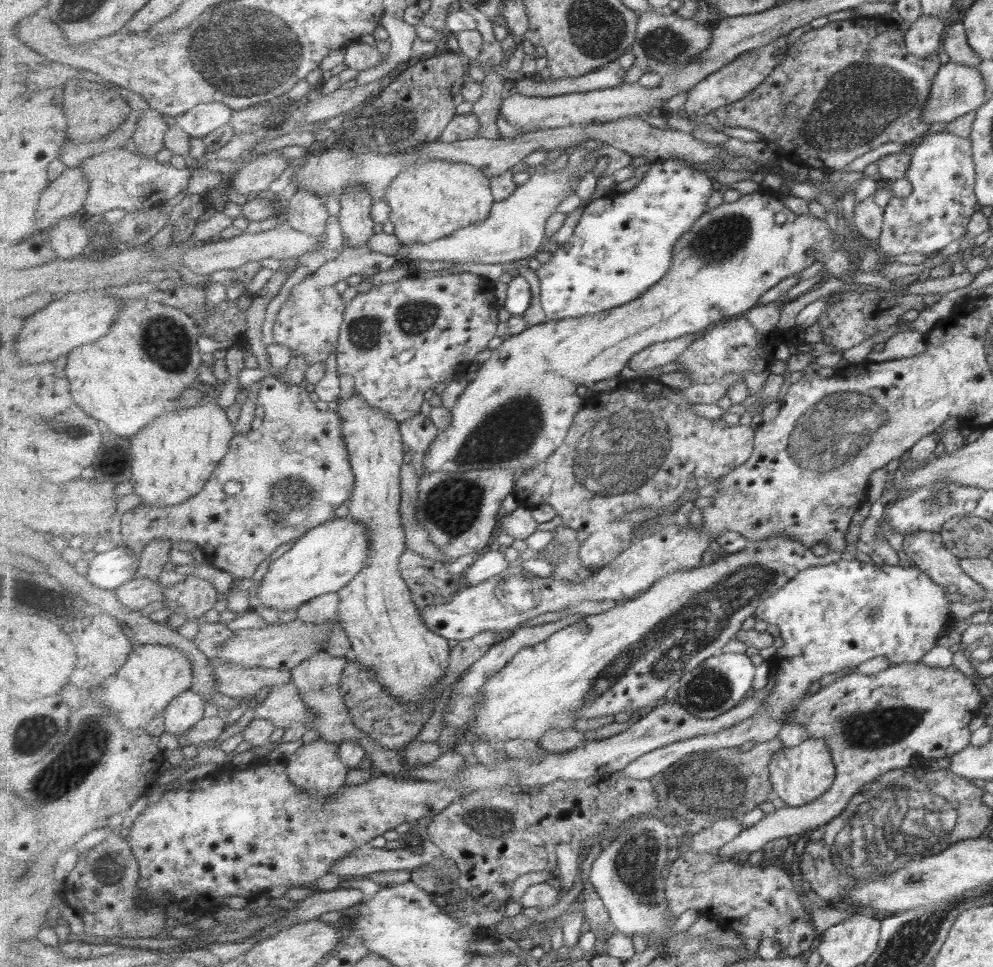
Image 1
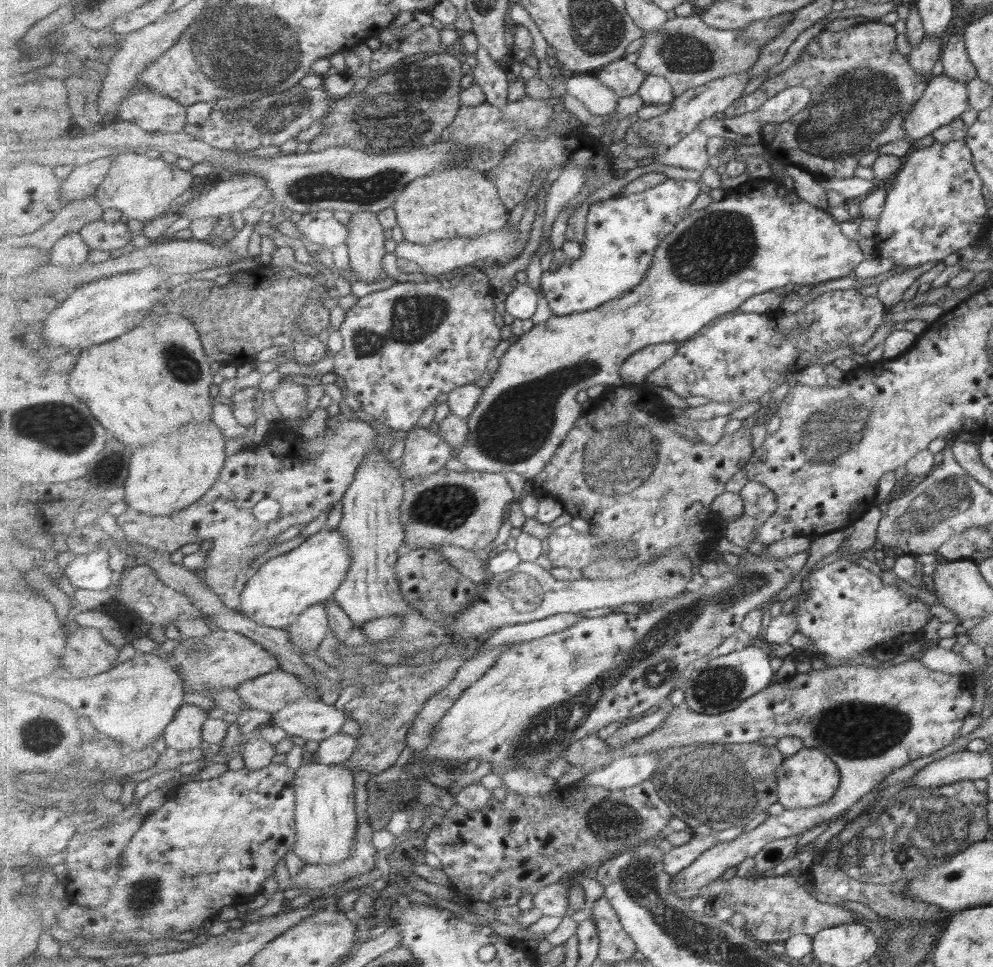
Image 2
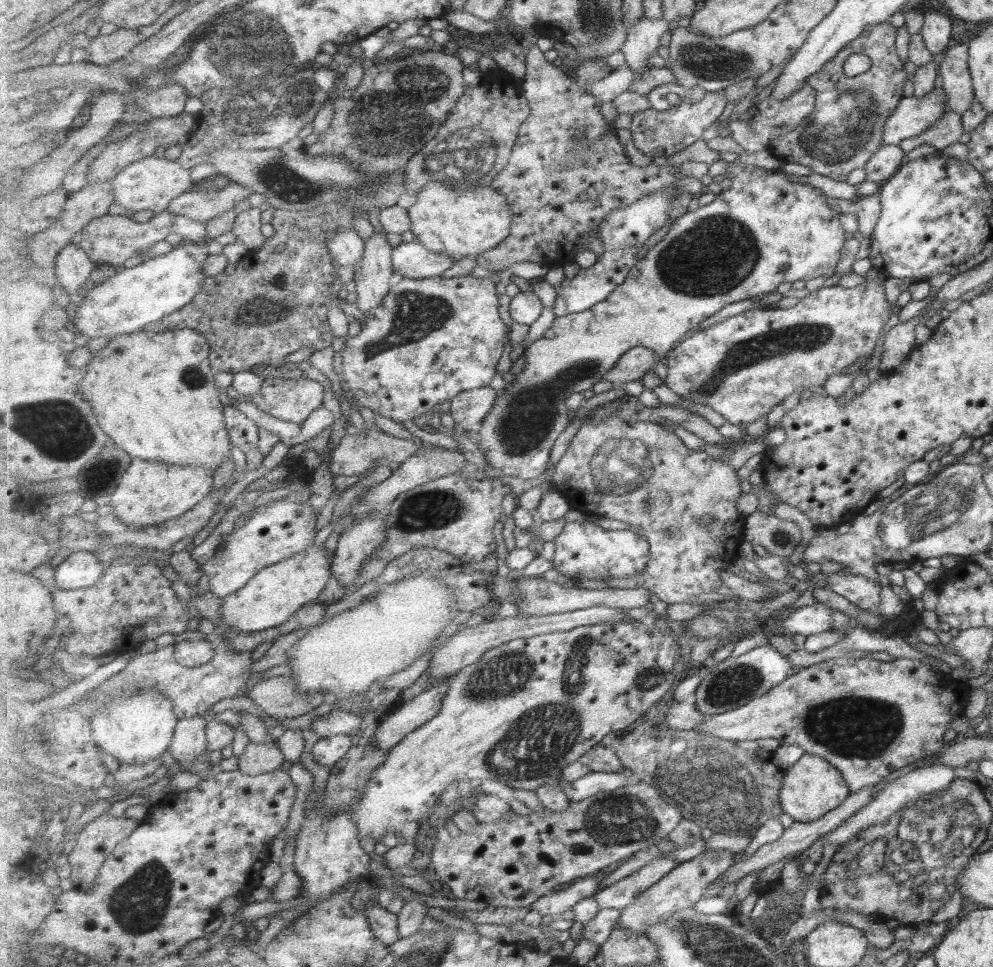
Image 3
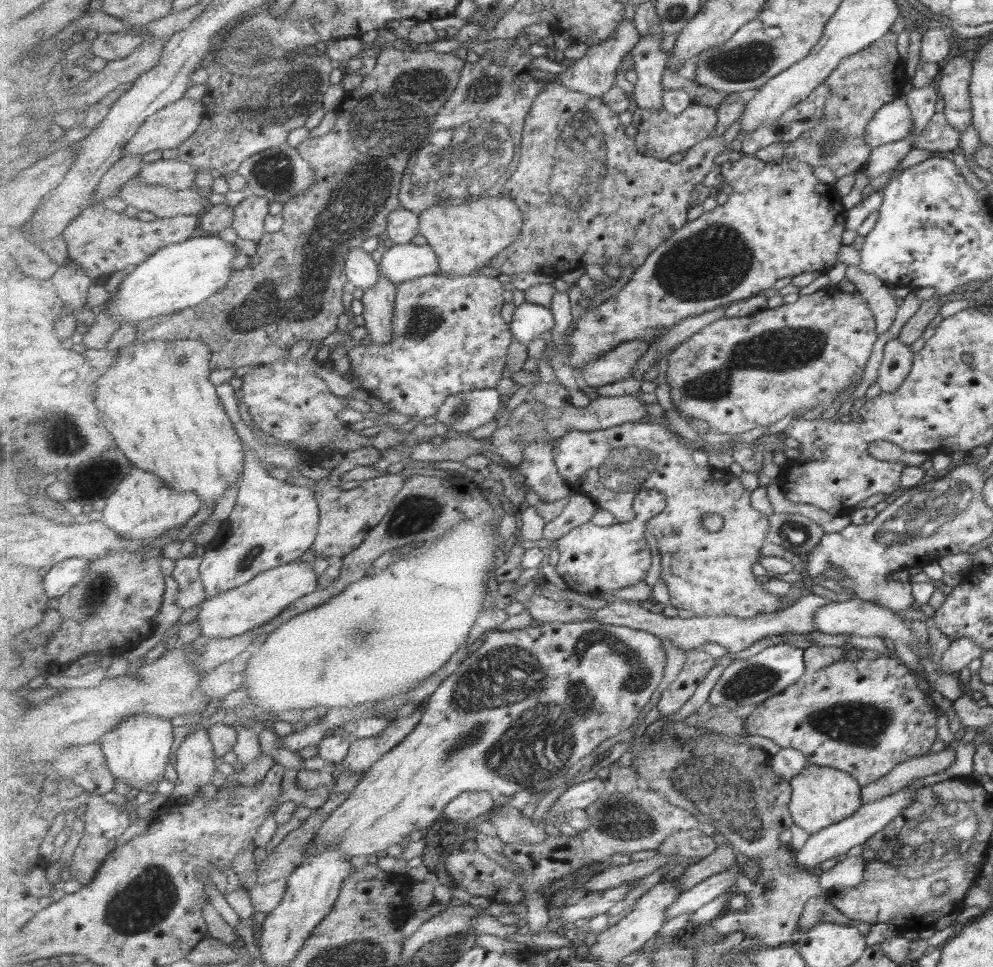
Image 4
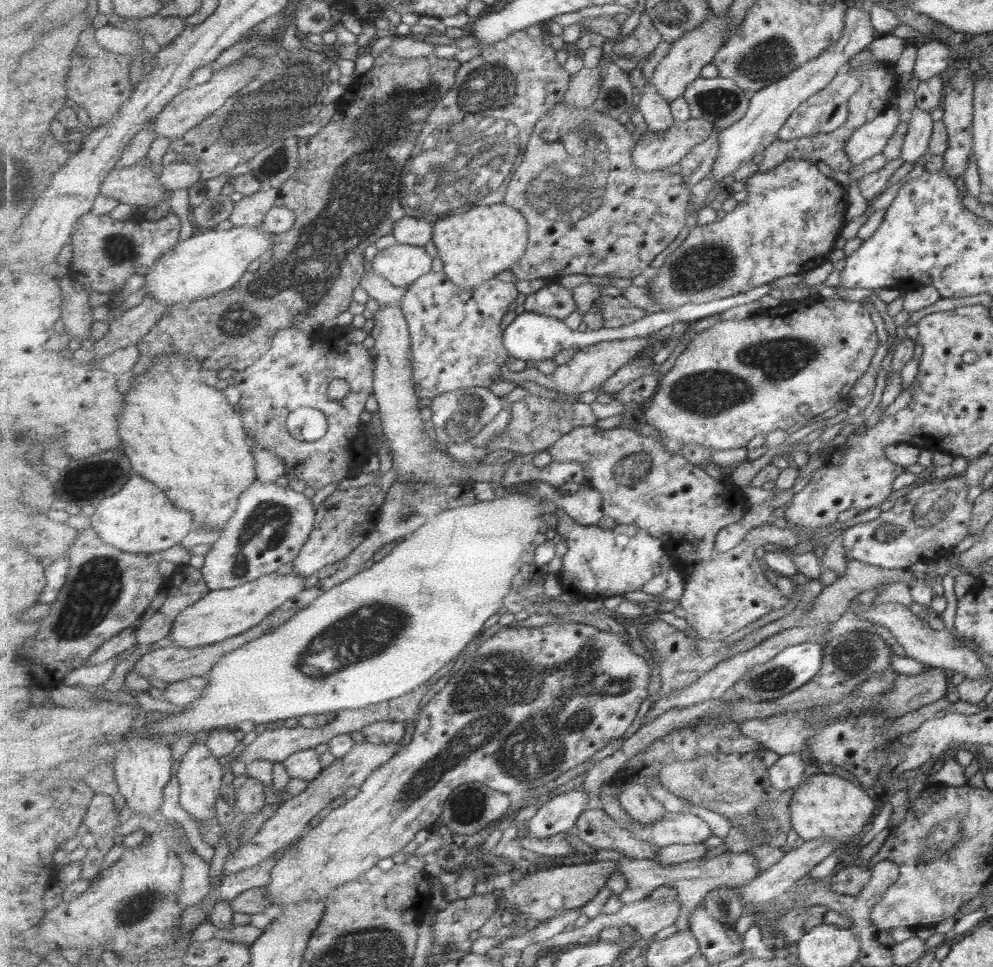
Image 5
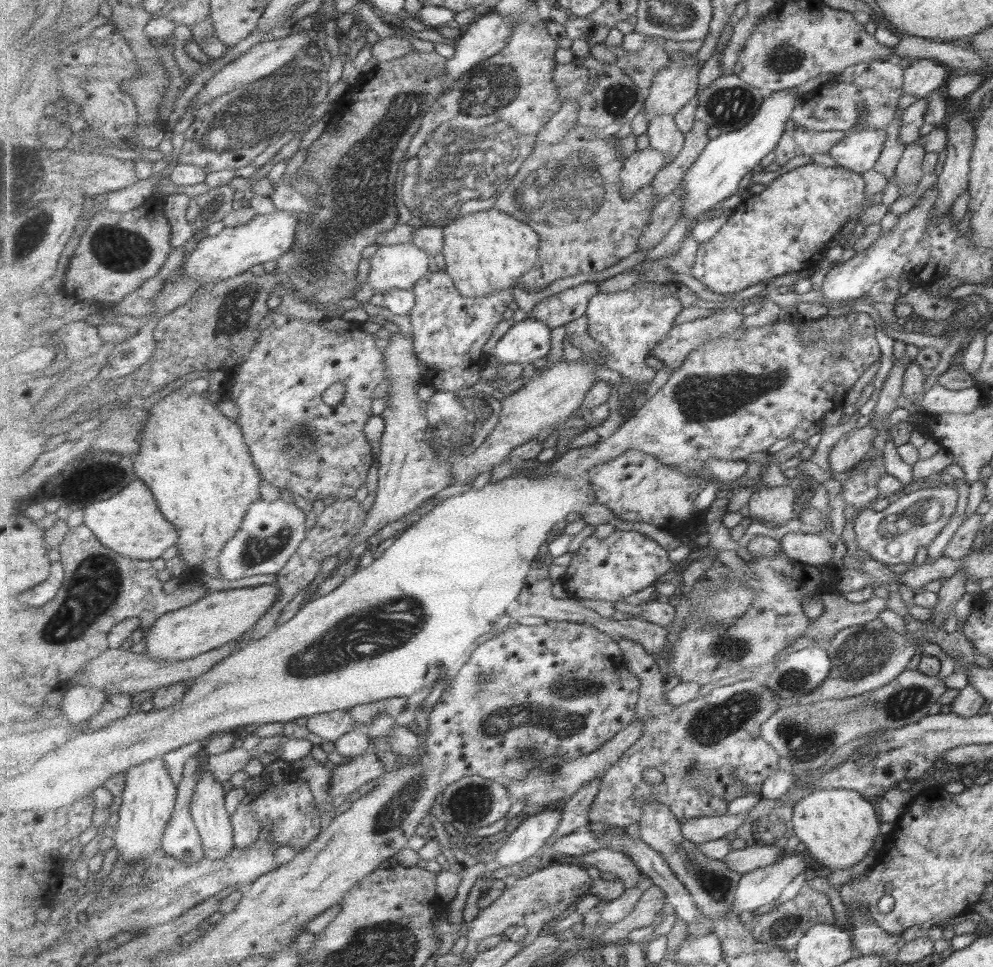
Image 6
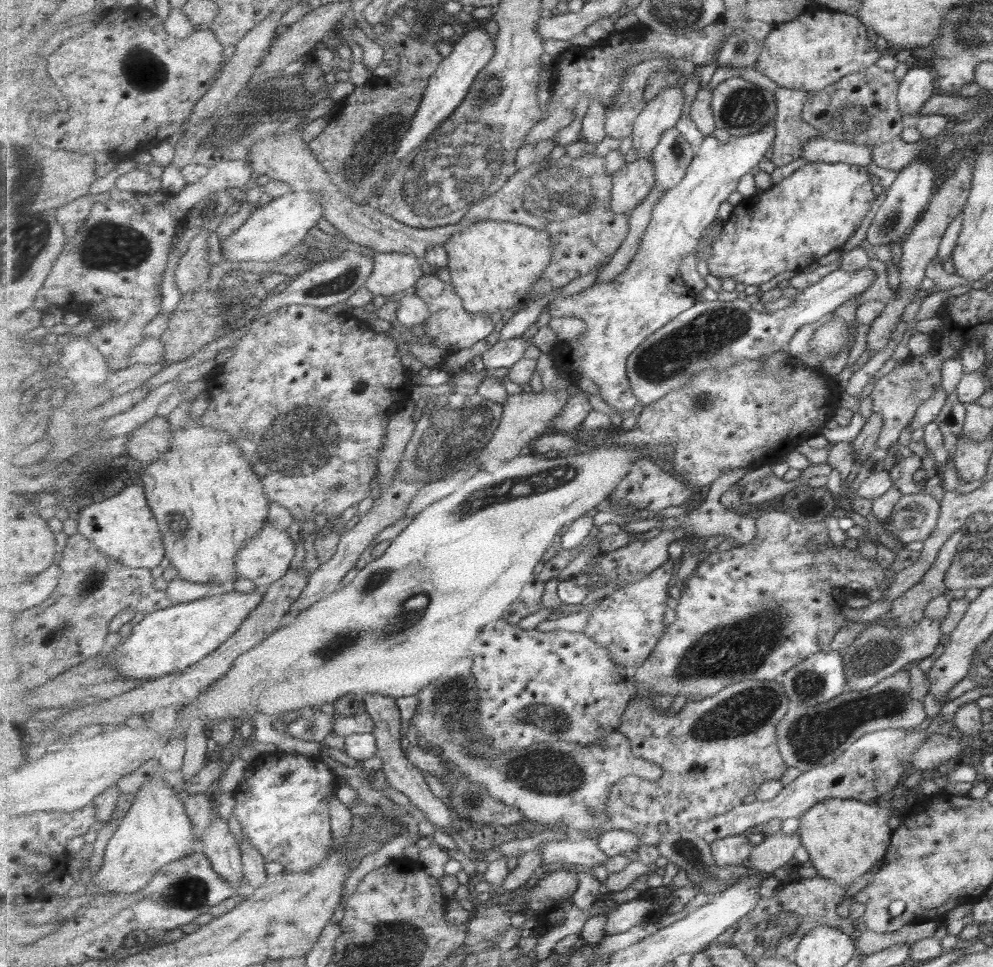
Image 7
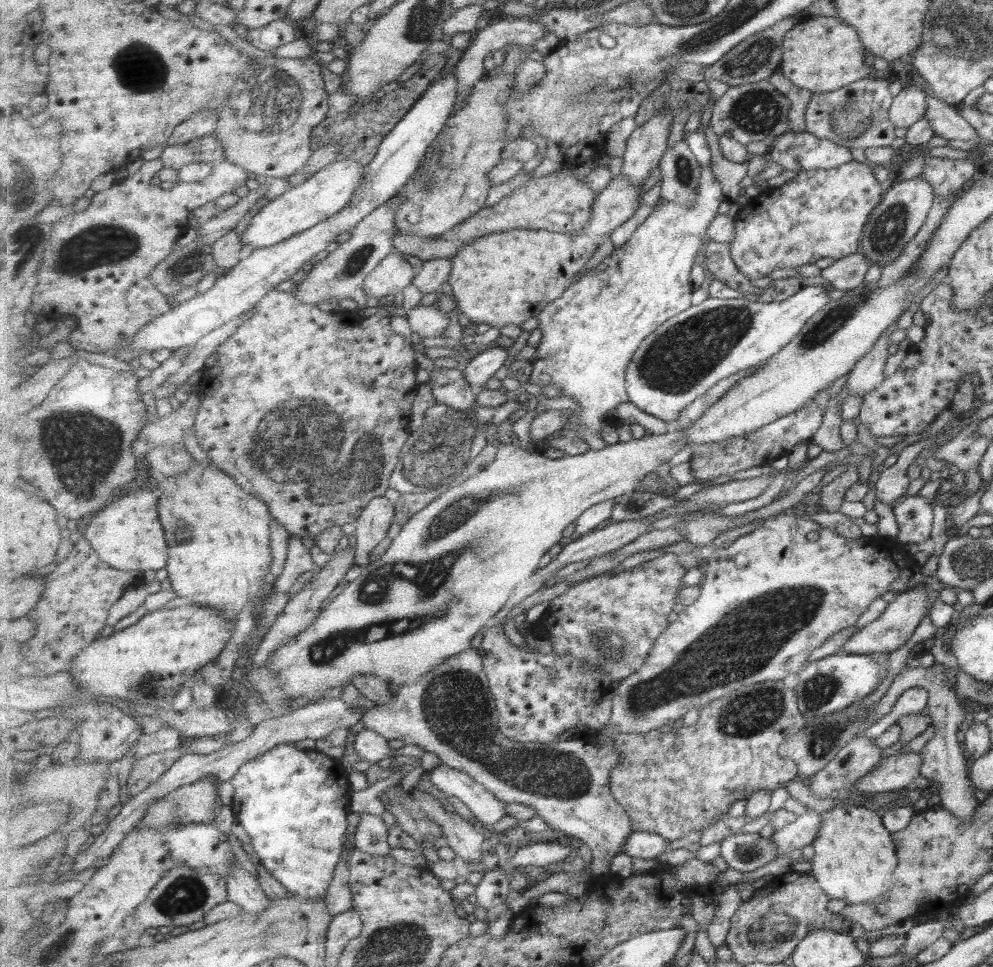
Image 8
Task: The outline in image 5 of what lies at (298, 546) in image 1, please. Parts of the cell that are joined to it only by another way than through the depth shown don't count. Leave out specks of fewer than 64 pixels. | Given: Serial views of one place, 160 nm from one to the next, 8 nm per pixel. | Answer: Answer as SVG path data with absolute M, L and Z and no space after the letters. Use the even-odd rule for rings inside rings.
M291 572L271 573L235 588L210 591L177 617L170 632L171 645L197 648L232 639L261 624L277 608L295 599L305 589L305 579Z

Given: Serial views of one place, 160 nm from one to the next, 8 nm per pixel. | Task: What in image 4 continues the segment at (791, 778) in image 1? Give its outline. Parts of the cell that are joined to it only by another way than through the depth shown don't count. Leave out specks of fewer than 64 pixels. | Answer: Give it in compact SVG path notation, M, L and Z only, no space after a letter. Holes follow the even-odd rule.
M806 763L805 768L790 781L792 800L788 808L792 812L793 824L807 834L813 834L830 824L839 823L841 819L847 819L861 806L859 801L861 786L857 785L856 779L848 773L827 766Z

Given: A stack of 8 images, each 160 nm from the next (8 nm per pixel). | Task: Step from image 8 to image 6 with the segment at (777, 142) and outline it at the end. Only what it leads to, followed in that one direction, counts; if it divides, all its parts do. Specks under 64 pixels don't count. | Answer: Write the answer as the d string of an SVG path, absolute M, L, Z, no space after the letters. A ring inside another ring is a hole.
M875 129L851 130L848 134L843 135L841 140L832 145L828 155L837 165L861 174L873 168L885 139L885 134Z

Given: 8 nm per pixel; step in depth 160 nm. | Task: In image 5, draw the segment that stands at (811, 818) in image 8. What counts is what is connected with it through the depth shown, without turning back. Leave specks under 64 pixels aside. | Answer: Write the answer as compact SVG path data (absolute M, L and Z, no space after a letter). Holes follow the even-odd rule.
M727 851L711 860L701 858L665 865L654 860L631 860L626 856L613 862L617 864L617 872L624 876L627 881L626 888L619 894L624 905L643 900L656 888L665 885L672 886L678 892L677 898L682 902L682 913L675 925L680 928L680 931L690 928L692 914L696 909L704 908L703 902L712 890L718 886L733 886L740 889L749 884L761 872L759 859L753 857L753 854L748 851Z

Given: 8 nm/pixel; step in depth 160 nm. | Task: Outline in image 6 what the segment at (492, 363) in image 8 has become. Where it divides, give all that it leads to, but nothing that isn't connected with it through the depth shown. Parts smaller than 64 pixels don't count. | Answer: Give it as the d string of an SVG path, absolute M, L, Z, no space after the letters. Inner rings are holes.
M536 319L514 324L499 340L491 359L502 364L523 364L545 358L551 352L551 328Z

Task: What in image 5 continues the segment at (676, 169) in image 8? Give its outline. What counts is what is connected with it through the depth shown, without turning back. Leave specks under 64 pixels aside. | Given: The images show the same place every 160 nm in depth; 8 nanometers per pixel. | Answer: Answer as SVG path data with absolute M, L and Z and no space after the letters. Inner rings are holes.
M647 80L642 96L638 99L638 108L644 117L647 128L655 134L666 133L674 125L676 118L672 113L670 102Z

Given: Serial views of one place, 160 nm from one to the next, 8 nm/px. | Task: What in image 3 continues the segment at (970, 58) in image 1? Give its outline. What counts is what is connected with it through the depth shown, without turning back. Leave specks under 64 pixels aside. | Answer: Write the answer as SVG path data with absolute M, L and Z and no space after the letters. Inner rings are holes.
M957 44L945 50L936 67L946 94L947 110L959 116L974 100L967 57L968 46Z

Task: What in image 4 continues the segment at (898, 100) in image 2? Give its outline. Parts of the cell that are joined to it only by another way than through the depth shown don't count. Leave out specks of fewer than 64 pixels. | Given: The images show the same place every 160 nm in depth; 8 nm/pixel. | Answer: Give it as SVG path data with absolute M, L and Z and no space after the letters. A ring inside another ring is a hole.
M888 30L869 47L843 58L824 80L830 95L825 98L820 121L802 132L797 139L766 146L759 149L756 156L777 163L800 160L814 167L826 166L837 179L863 169L870 151L863 140L865 127L879 107L901 96L901 89L907 82L904 61L897 54L895 38Z

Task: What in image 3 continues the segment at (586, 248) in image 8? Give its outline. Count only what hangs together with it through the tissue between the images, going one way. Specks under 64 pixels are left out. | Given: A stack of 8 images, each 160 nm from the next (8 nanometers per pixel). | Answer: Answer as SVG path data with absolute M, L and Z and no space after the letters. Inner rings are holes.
M706 91L704 97L693 101L690 97L675 103L669 110L651 107L649 110L638 112L632 117L630 132L633 145L647 156L667 158L685 150L693 142L703 138L705 130L721 118L727 108L728 98L725 91ZM433 181L416 194L416 201L408 208L415 240L432 252L449 254L460 261L467 256L476 258L504 243L513 225L512 208L507 197L497 189L475 186L473 189L453 189Z

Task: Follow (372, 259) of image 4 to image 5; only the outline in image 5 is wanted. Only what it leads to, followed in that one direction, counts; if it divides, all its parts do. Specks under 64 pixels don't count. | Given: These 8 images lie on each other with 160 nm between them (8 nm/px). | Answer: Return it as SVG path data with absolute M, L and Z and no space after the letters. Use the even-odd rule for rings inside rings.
M373 268L363 276L360 287L381 306L399 306L399 308L403 306L402 300L407 292L406 288L397 287L383 276L379 276Z

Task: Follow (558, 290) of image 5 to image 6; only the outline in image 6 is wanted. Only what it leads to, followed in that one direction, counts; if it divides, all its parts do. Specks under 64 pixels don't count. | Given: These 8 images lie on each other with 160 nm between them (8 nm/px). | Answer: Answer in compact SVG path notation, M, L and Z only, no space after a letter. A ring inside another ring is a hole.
M586 282L545 298L531 309L529 315L551 329L573 322L586 316L590 300L601 293L601 284L603 282Z

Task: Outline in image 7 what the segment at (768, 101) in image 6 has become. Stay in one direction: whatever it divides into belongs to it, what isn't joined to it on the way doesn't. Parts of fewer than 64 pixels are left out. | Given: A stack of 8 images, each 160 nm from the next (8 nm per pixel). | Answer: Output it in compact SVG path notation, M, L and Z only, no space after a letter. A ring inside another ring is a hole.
M769 123L759 132L744 137L734 137L722 143L715 135L705 138L691 162L685 178L675 188L668 190L660 198L646 233L642 236L641 246L627 270L613 281L594 284L590 288L568 297L557 297L547 306L551 318L574 317L585 324L584 334L571 343L559 342L551 352L557 370L565 372L569 382L576 383L581 377L593 382L599 388L599 397L616 410L630 411L640 404L629 384L628 358L645 342L648 336L664 328L682 313L695 306L696 291L693 292L679 274L679 264L687 254L697 255L703 236L719 220L719 210L725 200L737 190L739 180L745 174L754 173L763 156L770 156L776 139L776 126Z

